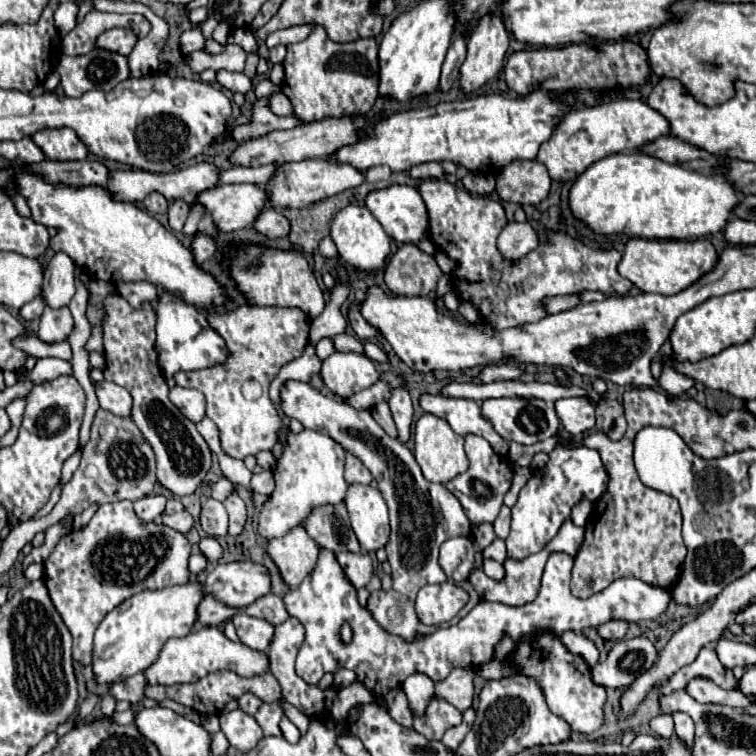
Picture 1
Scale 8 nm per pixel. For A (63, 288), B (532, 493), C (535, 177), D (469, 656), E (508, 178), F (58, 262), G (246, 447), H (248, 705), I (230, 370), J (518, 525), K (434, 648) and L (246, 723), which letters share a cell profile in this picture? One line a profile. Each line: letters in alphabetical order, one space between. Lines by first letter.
A F
B J
C E
D K
G I
H
L

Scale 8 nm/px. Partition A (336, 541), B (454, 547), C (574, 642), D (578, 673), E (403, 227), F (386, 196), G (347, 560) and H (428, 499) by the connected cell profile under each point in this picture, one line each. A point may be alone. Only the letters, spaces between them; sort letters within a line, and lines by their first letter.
A
B
C
D
E F
G
H

